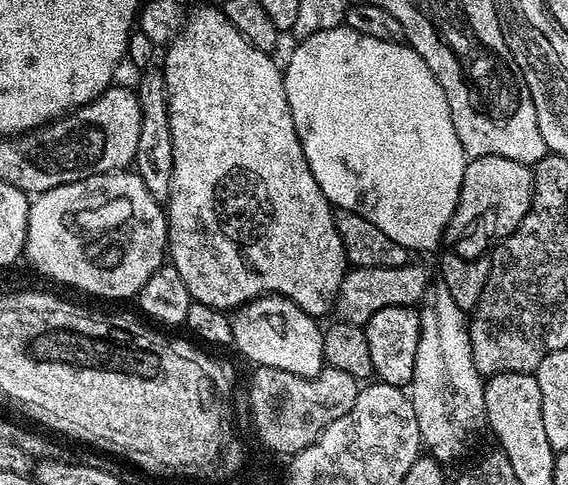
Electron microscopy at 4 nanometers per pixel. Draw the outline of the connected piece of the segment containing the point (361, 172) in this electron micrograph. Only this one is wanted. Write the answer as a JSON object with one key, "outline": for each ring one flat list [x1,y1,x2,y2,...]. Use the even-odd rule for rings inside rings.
{"outline":[[346,26,314,32,311,36,300,39,298,43,295,53,285,63,283,81,303,153,309,162,309,170,313,170,313,178,317,178,317,186,321,186,321,194,325,194,325,198,336,209,344,208,353,214,361,214,361,218,369,218,373,226,377,226,384,234,389,234,393,242,412,253,427,252,430,248,437,247,439,240,441,244,444,239,447,223,455,213,469,157,461,146,461,138,457,138,457,130,453,130,453,118,449,114,445,90,441,90,433,70,425,66,425,58,421,58,421,54,414,52,406,43,394,44,381,42,377,38,365,38,365,34,357,34]]}

